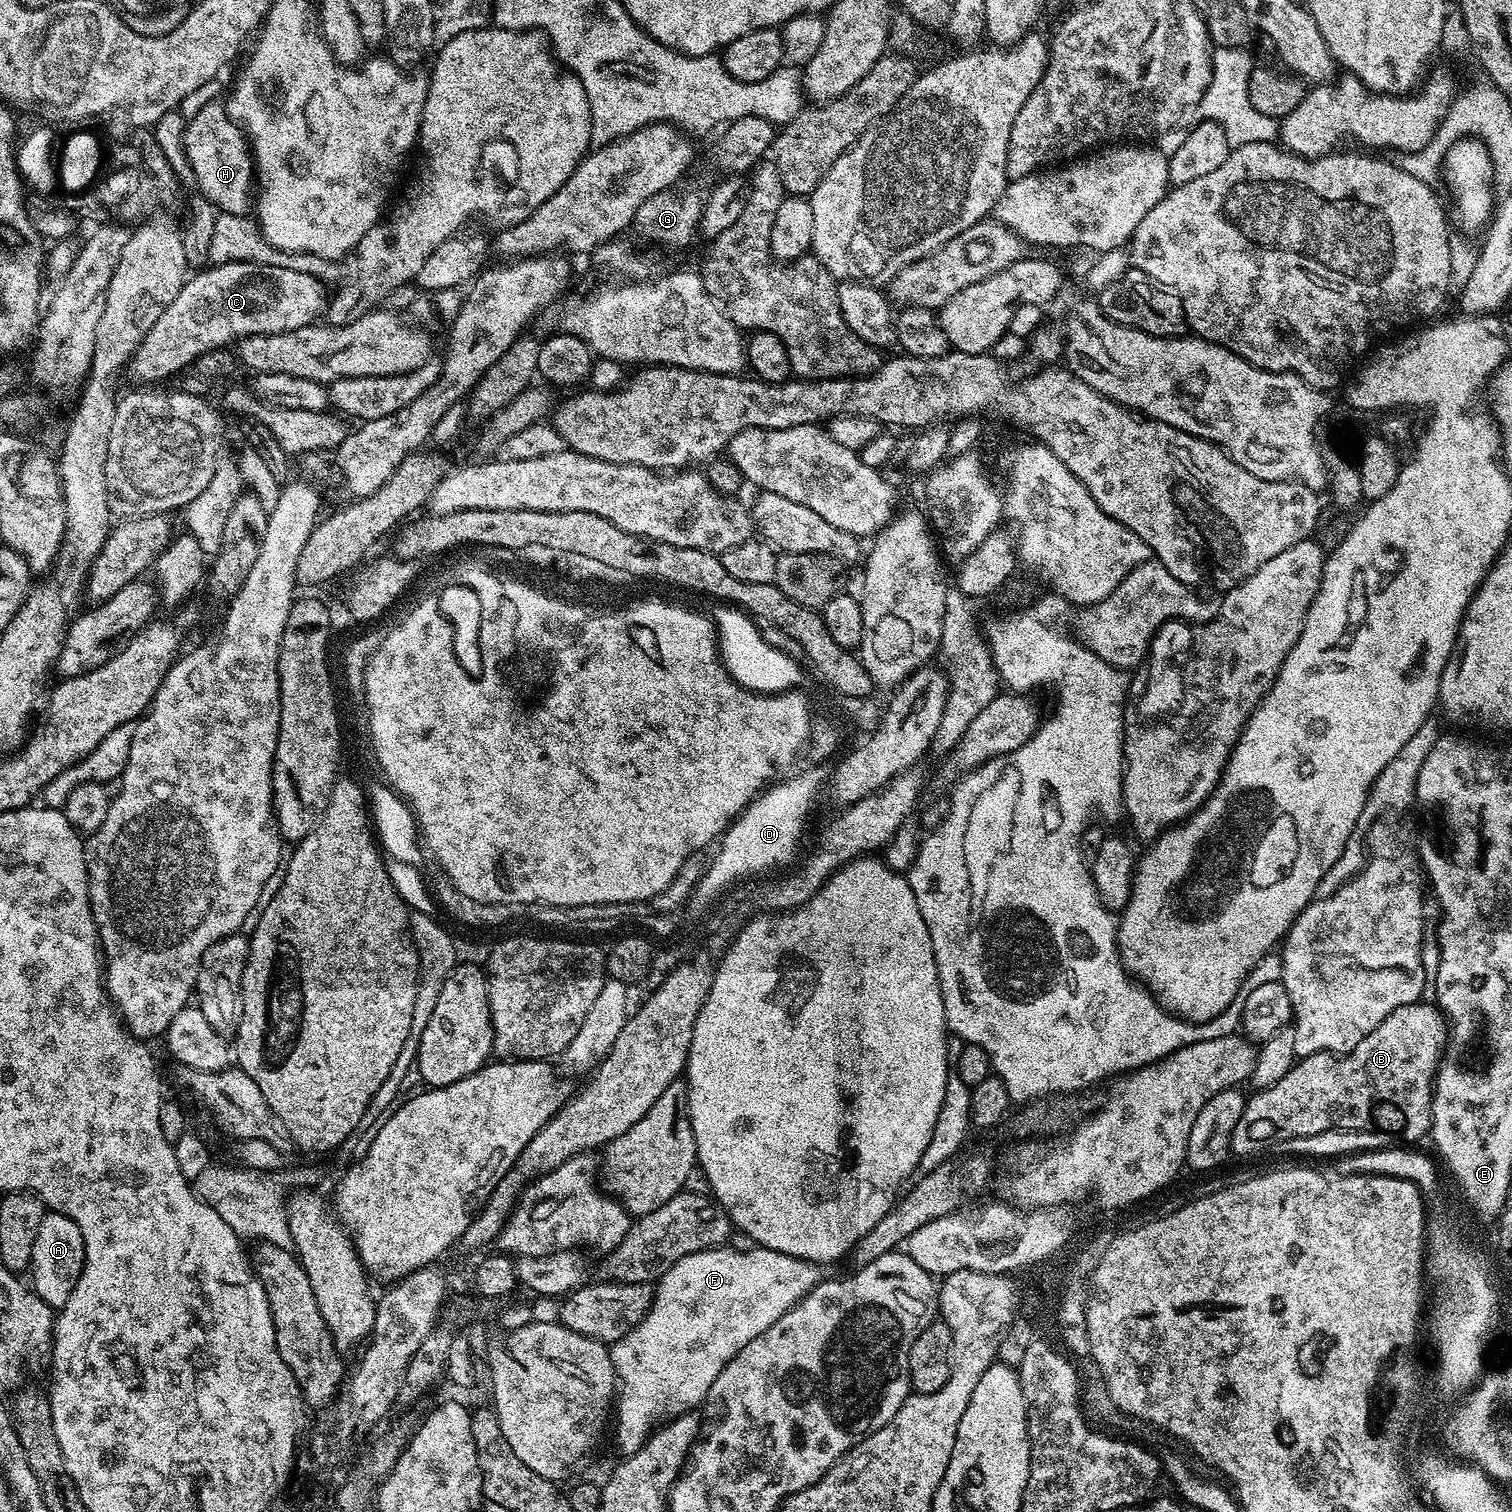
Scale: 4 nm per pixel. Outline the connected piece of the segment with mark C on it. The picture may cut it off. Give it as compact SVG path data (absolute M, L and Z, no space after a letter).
M243 260L242 262L230 262L229 264L212 264L204 268L203 271L197 271L195 274L189 275L187 279L185 279L182 290L178 290L178 298L174 298L174 302L170 302L170 306L166 306L166 310L162 310L162 315L158 317L158 322L154 322L150 334L146 334L146 338L138 346L138 350L135 354L132 355L130 372L133 372L138 379L145 380L145 382L148 383L145 385L155 385L152 384L155 380L164 380L167 376L172 376L175 372L182 371L183 368L187 369L198 357L215 348L235 345L248 336L257 336L258 334L282 334L283 332L293 332L299 328L304 328L308 324L315 324L325 315L329 299L329 293L324 293L323 282L315 280L308 272L295 272L292 268L275 268L271 262L248 264Z

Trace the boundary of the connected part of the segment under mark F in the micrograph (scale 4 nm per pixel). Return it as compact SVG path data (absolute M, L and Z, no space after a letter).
M759 1246L749 1247L749 1252L739 1252L732 1247L707 1248L678 1261L666 1275L655 1281L652 1305L642 1322L610 1345L613 1370L618 1381L614 1422L616 1418L616 1444L621 1453L637 1452L661 1422L699 1409L699 1404L709 1399L712 1383L720 1371L738 1352L767 1328L774 1326L782 1314L799 1304L826 1276L821 1265L811 1264L808 1260L795 1260L792 1256Z

